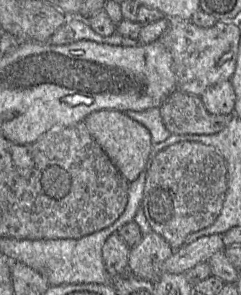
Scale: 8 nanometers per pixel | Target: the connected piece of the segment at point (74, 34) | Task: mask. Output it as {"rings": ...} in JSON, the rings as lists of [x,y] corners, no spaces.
{"rings":[[[68,17],[68,20],[50,37],[48,43],[68,45],[81,40],[116,46],[137,46],[140,44],[138,39],[131,39],[117,32],[110,36],[101,36],[91,28],[86,20],[79,17]]]}

